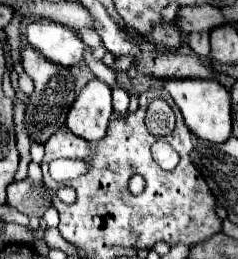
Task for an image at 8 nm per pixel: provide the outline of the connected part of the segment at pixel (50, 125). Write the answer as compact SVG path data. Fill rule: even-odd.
M25 46L21 52L21 64L25 68L25 72L29 74L29 78L35 82L35 94L29 98L31 106L25 112L25 126L29 130L29 138L37 140L37 142L47 142L51 134L55 134L67 118L67 112L75 100L75 80L69 72L69 68L47 62L43 58L43 54L39 54L33 46Z

